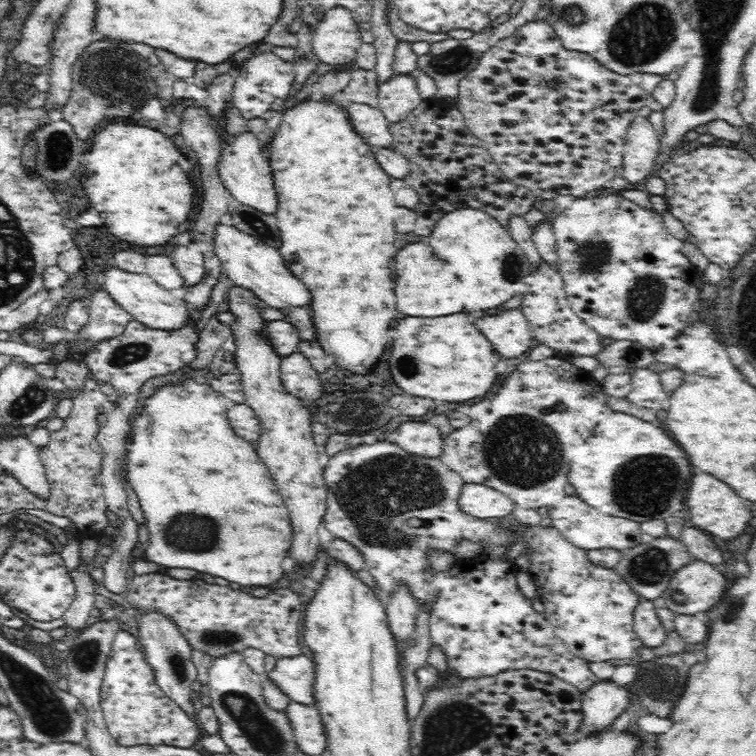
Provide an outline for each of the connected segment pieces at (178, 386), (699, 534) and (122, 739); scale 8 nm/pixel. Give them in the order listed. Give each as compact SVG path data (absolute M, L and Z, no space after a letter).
M192 378L162 382L160 386L154 386L152 392L146 398L142 398L142 406L140 406L138 414L132 417L132 420L134 420L132 436L129 436L128 452L124 455L122 465L125 479L130 484L132 492L136 494L136 498L138 498L138 506L142 510L144 526L146 526L146 532L148 532L148 544L146 544L144 558L157 562L164 568L190 568L190 570L196 570L198 573L221 576L229 581L237 582L245 589L253 586L279 584L280 578L282 578L280 562L282 562L282 556L286 556L286 548L290 544L290 525L287 510L276 492L270 473L267 472L267 468L254 453L252 444L236 436L234 431L230 429L228 419L226 419L226 410L229 404L230 400L216 392L211 386L206 383L198 384Z
M685 526L680 528L680 536L678 542L684 546L684 549L693 556L694 559L705 560L710 564L722 564L723 559L720 552L714 546L714 540L708 538L710 536L698 527Z
M120 629L114 632L114 637L110 639L109 643L109 652L105 658L103 677L100 683L99 708L104 724L115 742L123 745L160 742L175 745L195 744L200 733L198 725L188 716L181 705L169 698L156 684L135 638L130 633Z

